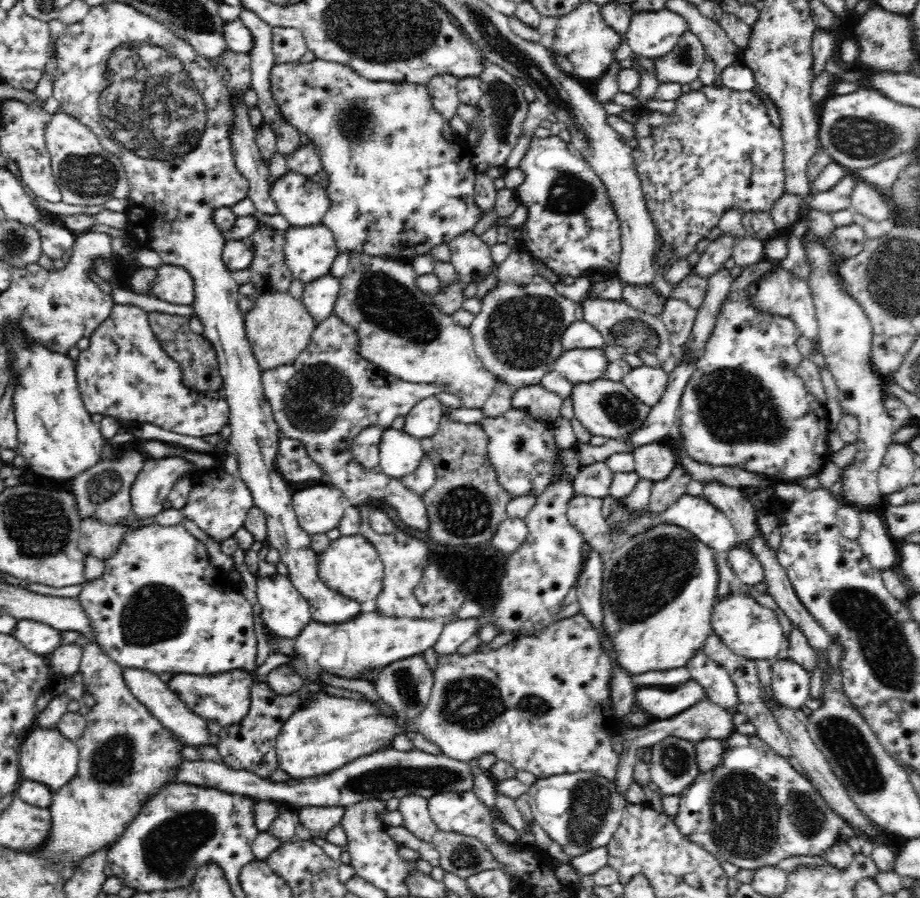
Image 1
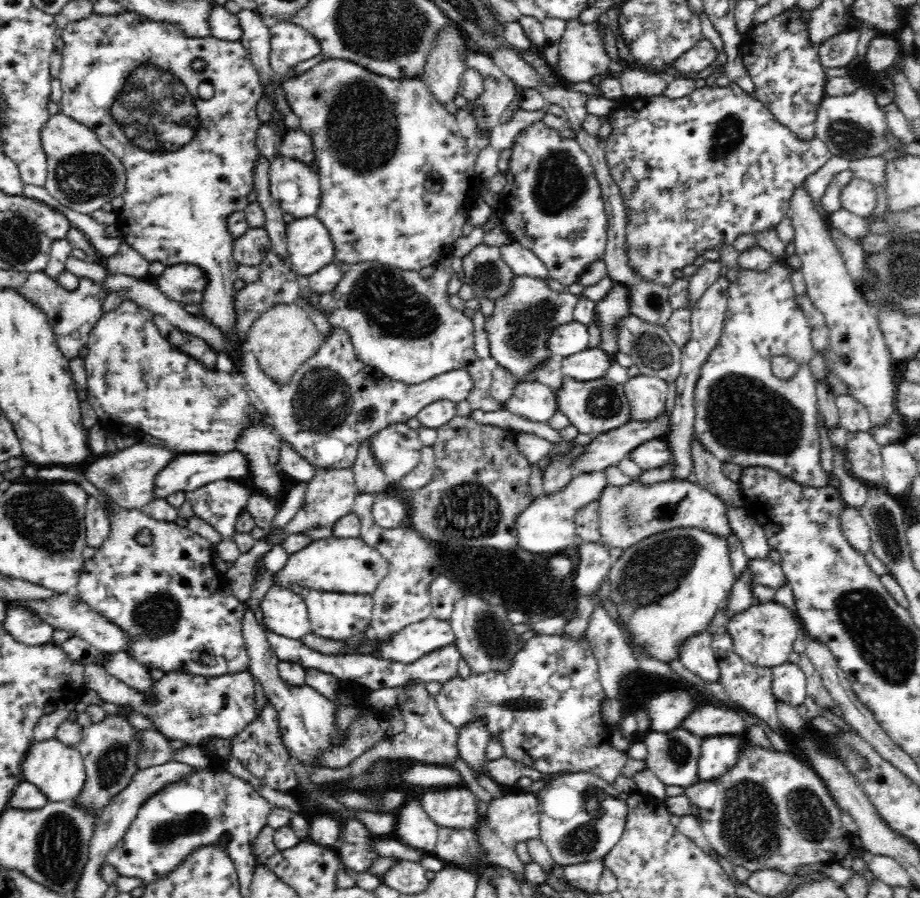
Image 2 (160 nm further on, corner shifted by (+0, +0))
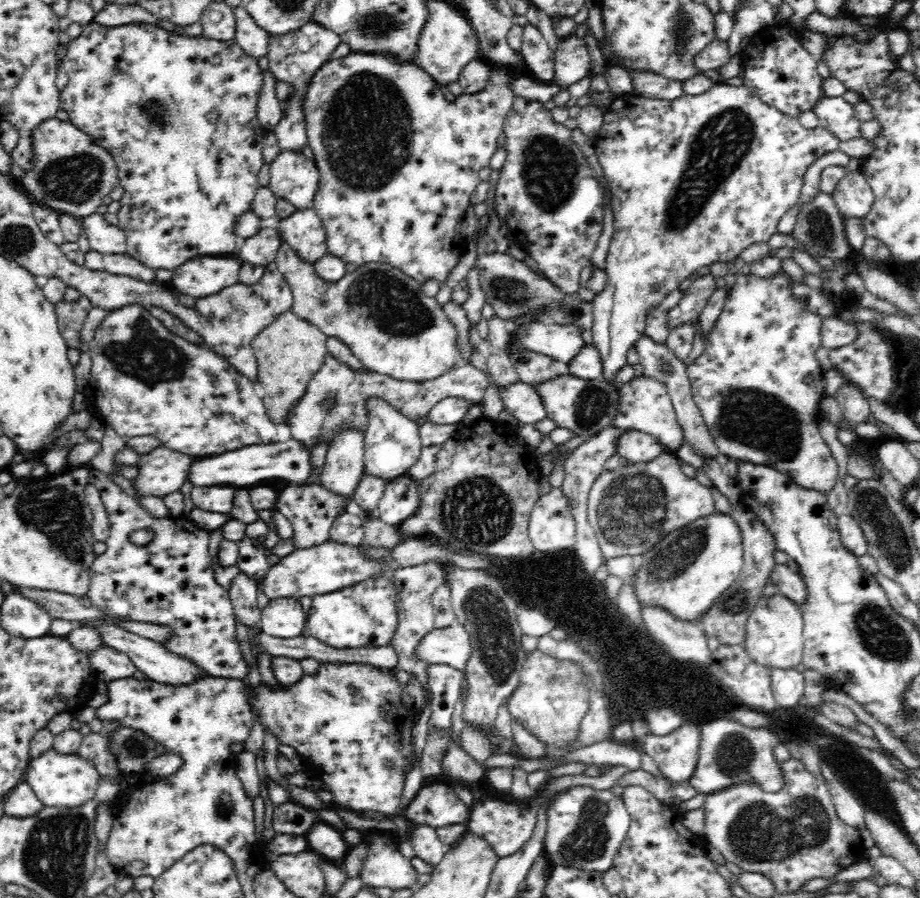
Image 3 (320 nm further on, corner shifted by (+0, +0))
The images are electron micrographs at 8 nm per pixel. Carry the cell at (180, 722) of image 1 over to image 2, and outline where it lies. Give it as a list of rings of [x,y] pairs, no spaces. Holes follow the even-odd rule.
[[[120,651],[109,654],[102,667],[106,669],[108,674],[124,681],[124,684],[138,692],[148,692],[154,684],[154,681],[150,679],[150,675],[148,675],[149,669],[145,664],[138,662],[127,652]]]

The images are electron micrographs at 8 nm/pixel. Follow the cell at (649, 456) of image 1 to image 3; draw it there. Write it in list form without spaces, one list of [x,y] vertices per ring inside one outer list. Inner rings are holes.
[[[622,429],[616,438],[616,453],[632,462],[648,462],[664,452],[657,438],[640,430]]]

